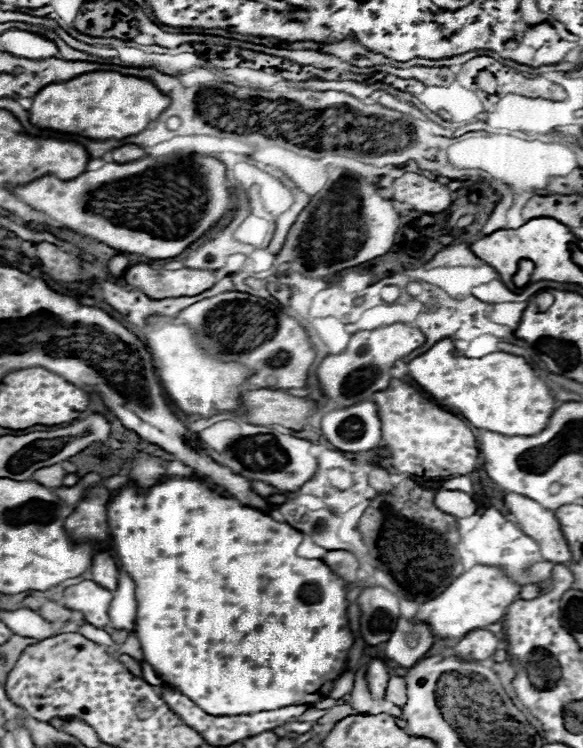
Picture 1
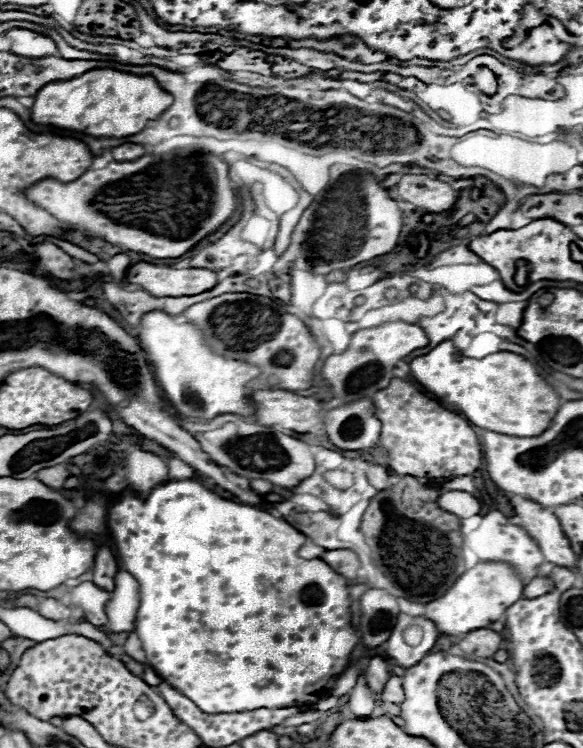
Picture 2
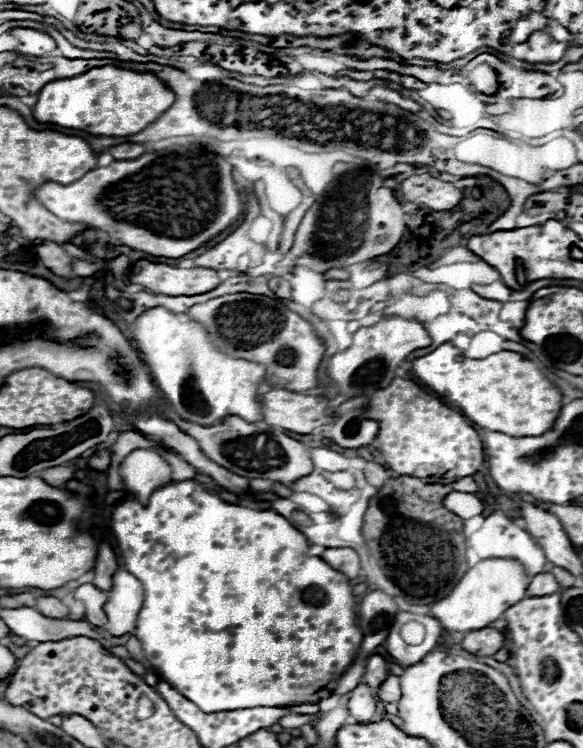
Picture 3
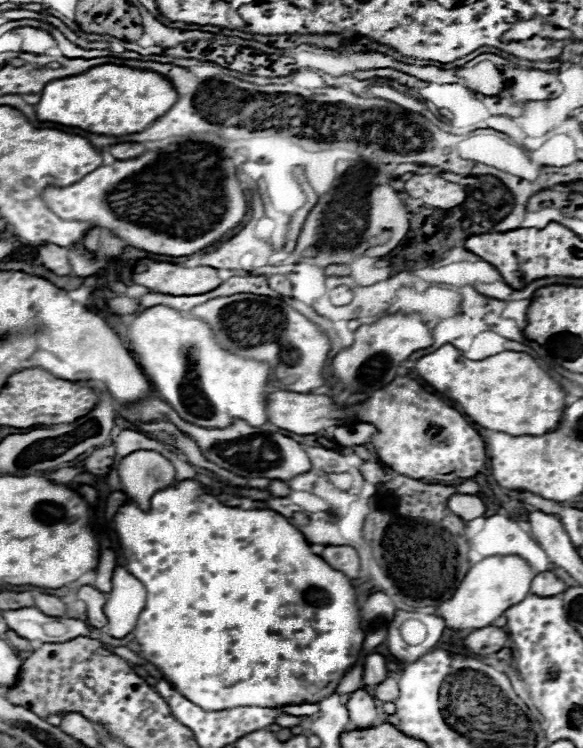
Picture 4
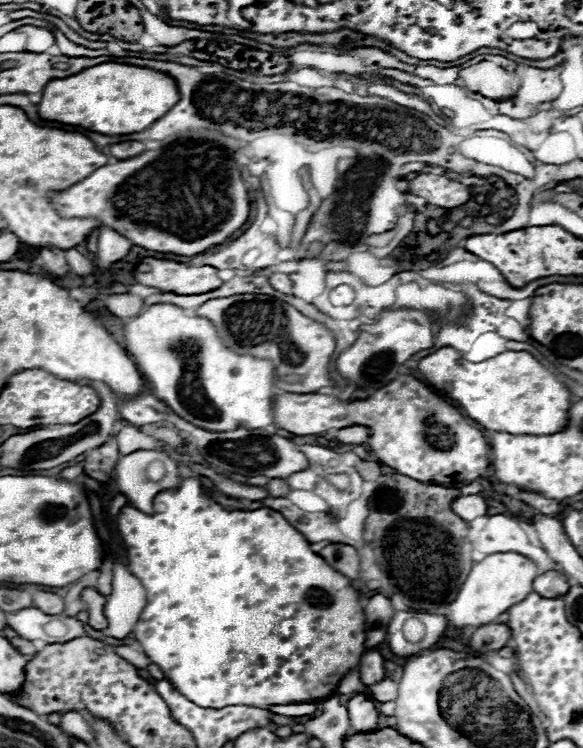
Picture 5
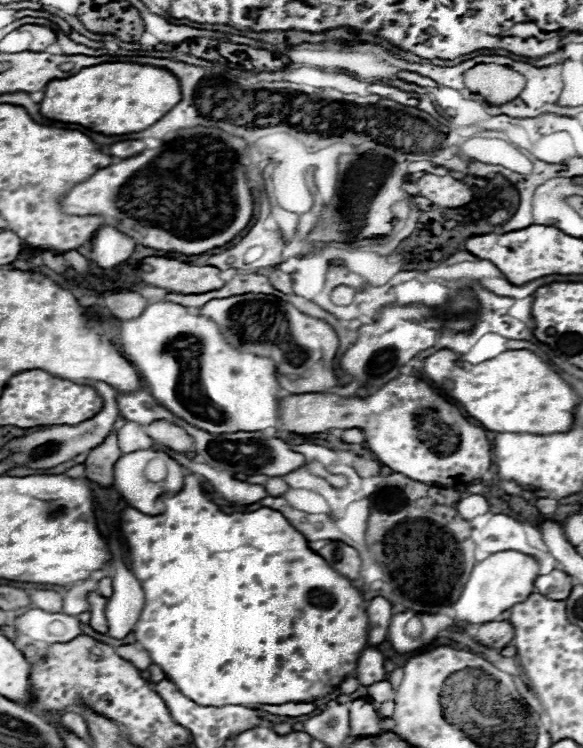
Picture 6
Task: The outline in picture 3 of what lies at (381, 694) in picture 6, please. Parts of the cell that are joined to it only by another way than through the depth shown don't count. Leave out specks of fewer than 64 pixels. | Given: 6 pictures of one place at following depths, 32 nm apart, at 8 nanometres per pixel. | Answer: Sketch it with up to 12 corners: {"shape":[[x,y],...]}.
{"shape":[[390,676],[378,690],[382,702],[402,698],[400,678]]}

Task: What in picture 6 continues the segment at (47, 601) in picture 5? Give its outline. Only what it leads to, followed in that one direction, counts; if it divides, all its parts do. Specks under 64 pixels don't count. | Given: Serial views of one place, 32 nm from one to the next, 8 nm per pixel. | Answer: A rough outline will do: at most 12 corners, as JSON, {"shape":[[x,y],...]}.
{"shape":[[52,590],[32,592],[32,606],[62,612],[62,596]]}

